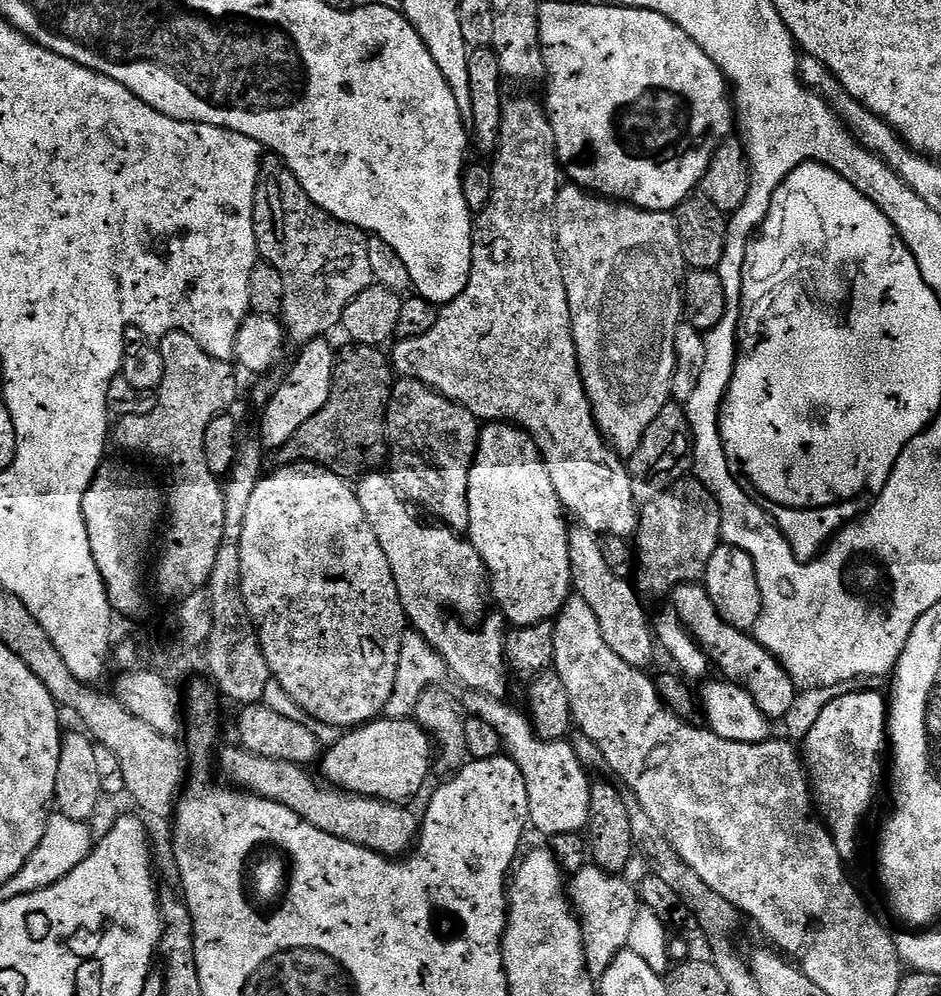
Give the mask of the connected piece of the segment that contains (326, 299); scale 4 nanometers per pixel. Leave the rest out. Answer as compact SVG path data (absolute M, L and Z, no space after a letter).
M275 154L265 155L260 162L260 177L254 198L254 234L259 259L274 266L274 270L282 274L282 320L287 339L291 343L293 340L296 346L327 337L331 328L339 329L343 311L374 284L368 253L369 237L353 224L343 224L318 207L306 194L306 190L302 190L296 175Z

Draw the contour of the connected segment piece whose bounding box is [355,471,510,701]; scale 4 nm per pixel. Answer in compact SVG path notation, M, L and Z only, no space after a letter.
M383 471L369 472L355 485L356 497L358 502L362 502L362 510L366 510L366 518L374 526L374 534L378 534L378 546L382 546L386 562L390 562L407 623L423 634L426 642L430 642L433 650L444 660L449 673L453 677L456 675L468 690L503 701L508 692L510 675L509 662L505 656L506 621L499 611L492 609L494 601L490 595L490 577L478 550L471 539L464 537L463 540L460 537L463 535L457 534L451 527L427 528L408 510L409 503L402 499L393 477L391 480L384 475Z

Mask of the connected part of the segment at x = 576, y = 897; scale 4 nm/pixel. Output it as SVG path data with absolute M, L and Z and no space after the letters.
M593 862L575 873L567 885L568 899L572 901L573 909L584 927L584 949L588 972L594 978L599 978L610 970L610 962L618 958L618 954L628 948L630 929L634 918L642 909L640 893L623 875L612 875Z

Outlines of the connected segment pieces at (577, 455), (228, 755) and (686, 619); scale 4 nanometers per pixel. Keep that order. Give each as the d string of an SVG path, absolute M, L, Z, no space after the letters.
M516 100L513 104L512 101L505 103L502 126L500 127L500 141L496 147L494 159L496 161L490 164L493 176L493 194L489 204L485 206L484 212L479 213L474 224L472 269L466 290L458 298L454 298L449 304L445 304L439 309L440 317L438 322L434 322L434 330L426 330L426 334L422 334L418 338L400 340L397 343L397 348L390 352L390 363L397 377L422 382L428 388L439 392L441 396L470 410L470 414L474 414L476 419L481 422L514 422L517 428L524 429L532 437L536 449L544 460L546 470L550 474L550 482L554 482L554 490L558 494L560 505L564 507L565 513L572 515L573 512L580 519L577 521L583 527L601 537L635 537L641 517L638 515L638 501L635 494L632 493L632 476L628 473L627 463L616 455L600 433L596 419L592 416L592 407L580 377L580 363L576 357L576 347L572 337L570 302L566 298L566 286L560 265L560 251L556 245L556 199L562 187L562 165L556 155L556 139L552 122L543 103L535 104L532 100Z
M243 746L235 747L226 749L220 756L220 772L228 779L225 781L229 785L294 810L294 814L298 814L298 818L310 822L310 826L318 826L318 830L322 830L326 834L334 834L334 838L342 838L346 842L357 844L366 850L378 853L379 856L389 858L400 858L411 853L414 845L421 839L421 817L417 813L415 816L404 804L391 804L389 800L375 800L369 796L353 796L340 791L339 788L325 786L323 783L316 784L317 777L315 775L312 777L305 765L294 762L278 762L274 758L262 758L248 752Z
M689 582L677 585L670 593L676 599L674 610L684 627L691 634L696 645L708 656L713 665L720 667L719 675L729 684L737 684L754 702L758 702L758 710L766 714L773 722L780 722L790 713L790 708L798 695L796 683L792 675L778 662L778 658L770 650L766 650L756 640L755 635L730 626L718 614L714 602L708 596L708 589L700 582Z

